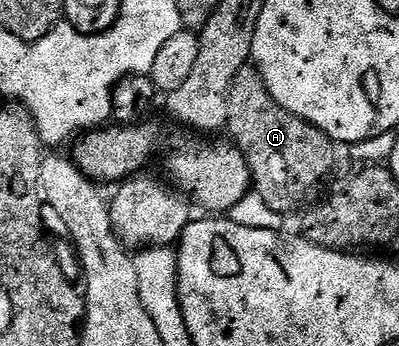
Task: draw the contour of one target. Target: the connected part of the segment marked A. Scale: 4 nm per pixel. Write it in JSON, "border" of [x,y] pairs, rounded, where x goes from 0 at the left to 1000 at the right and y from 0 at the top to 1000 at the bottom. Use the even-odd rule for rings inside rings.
{"border":[[[639,194],[596,202],[571,251],[566,382],[627,480],[632,543],[689,613],[729,616],[729,601],[747,598],[835,494],[822,474],[822,428],[837,408],[777,353],[697,306]]]}

